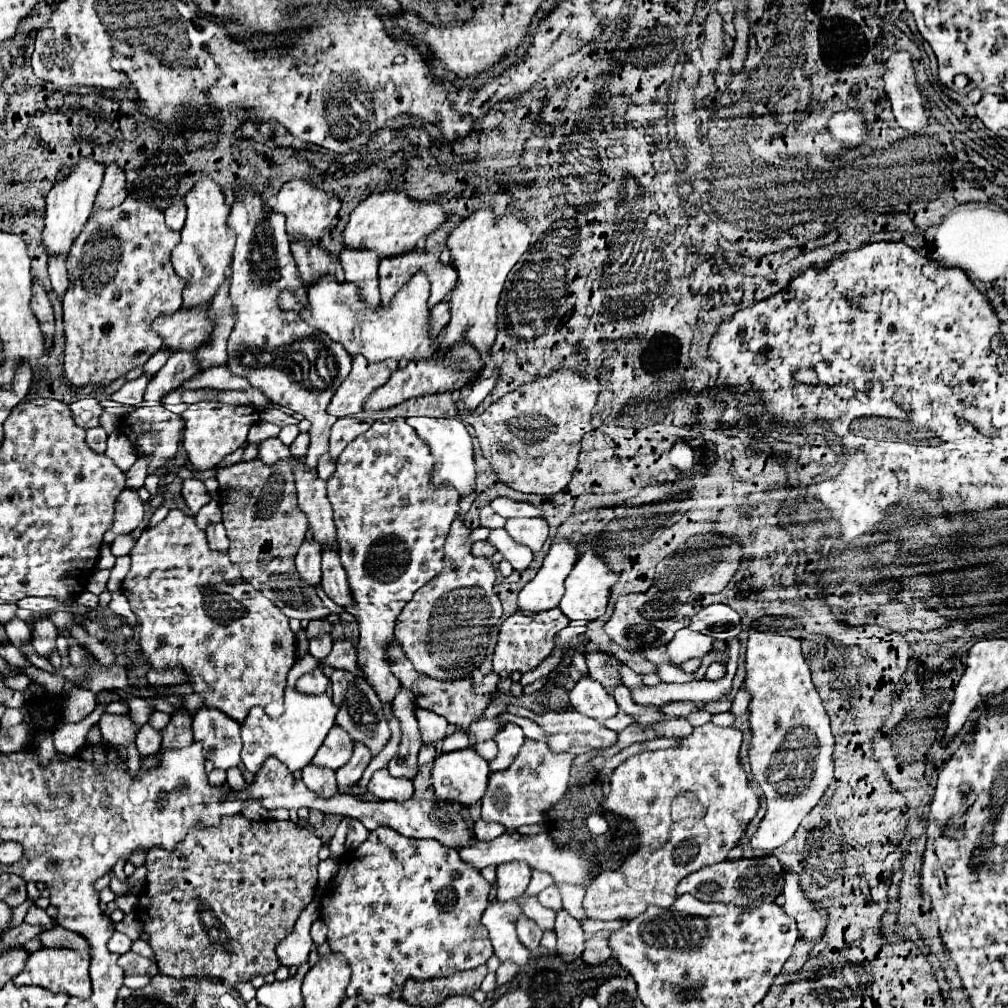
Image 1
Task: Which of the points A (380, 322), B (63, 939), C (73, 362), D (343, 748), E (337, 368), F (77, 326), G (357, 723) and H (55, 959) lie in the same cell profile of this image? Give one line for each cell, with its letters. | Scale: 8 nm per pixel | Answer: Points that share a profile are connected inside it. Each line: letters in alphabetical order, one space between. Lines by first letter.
A
B
C F
D
E
G
H

